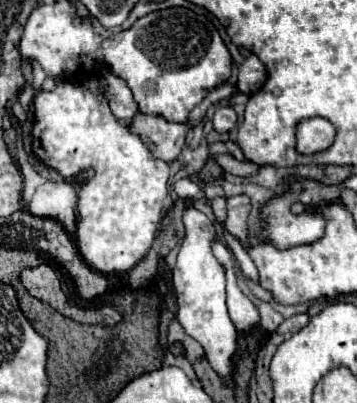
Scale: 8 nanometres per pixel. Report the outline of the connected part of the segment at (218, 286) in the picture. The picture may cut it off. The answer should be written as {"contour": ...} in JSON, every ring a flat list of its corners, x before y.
{"contour":[[189,205,183,211,183,227,185,227,185,237,183,237,183,245,179,249,177,263,173,269,173,289,177,297,177,307,179,307,177,321,183,325,187,335,191,335,203,345,205,359,223,377,223,381,231,383,231,375,233,375,231,355,237,349,237,331,227,315,225,273,211,251,211,245,217,239,215,225,205,213]]}

